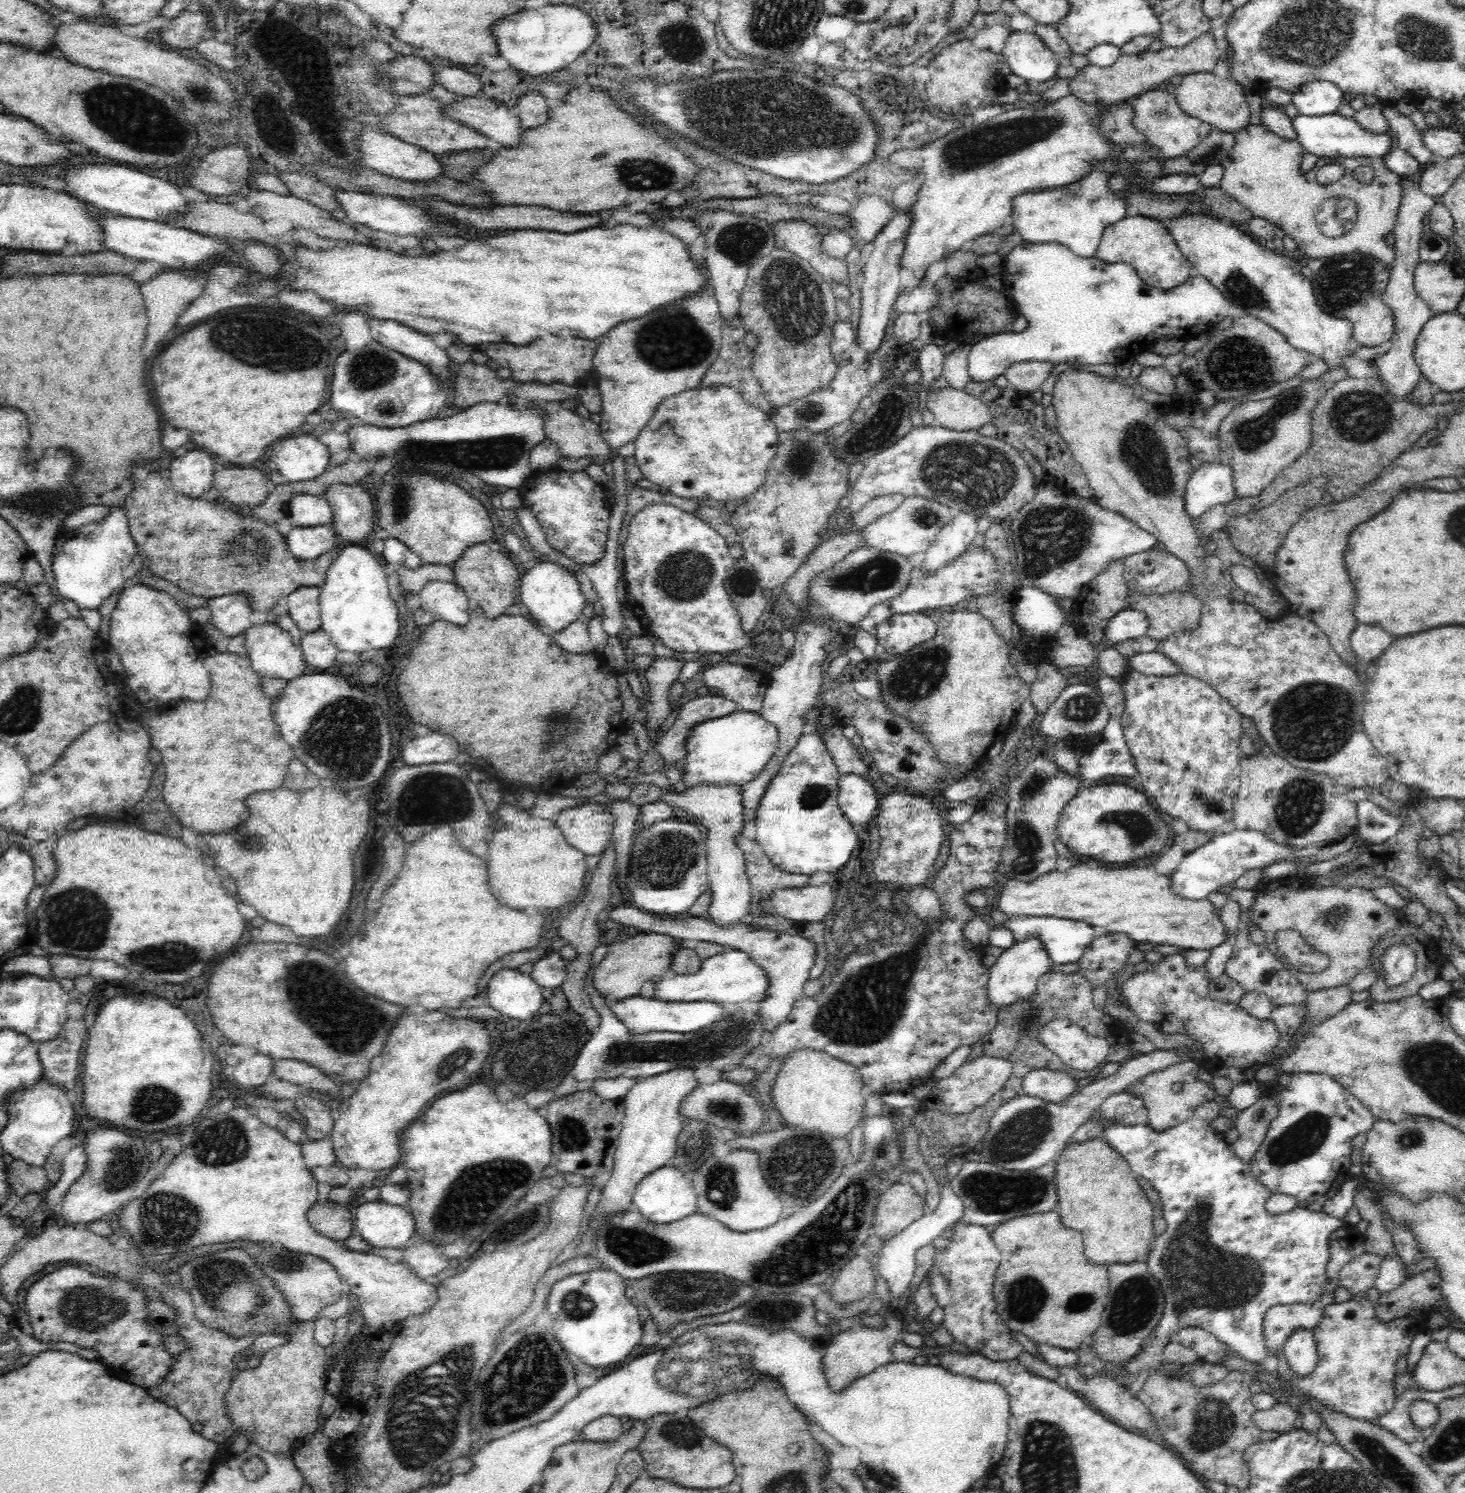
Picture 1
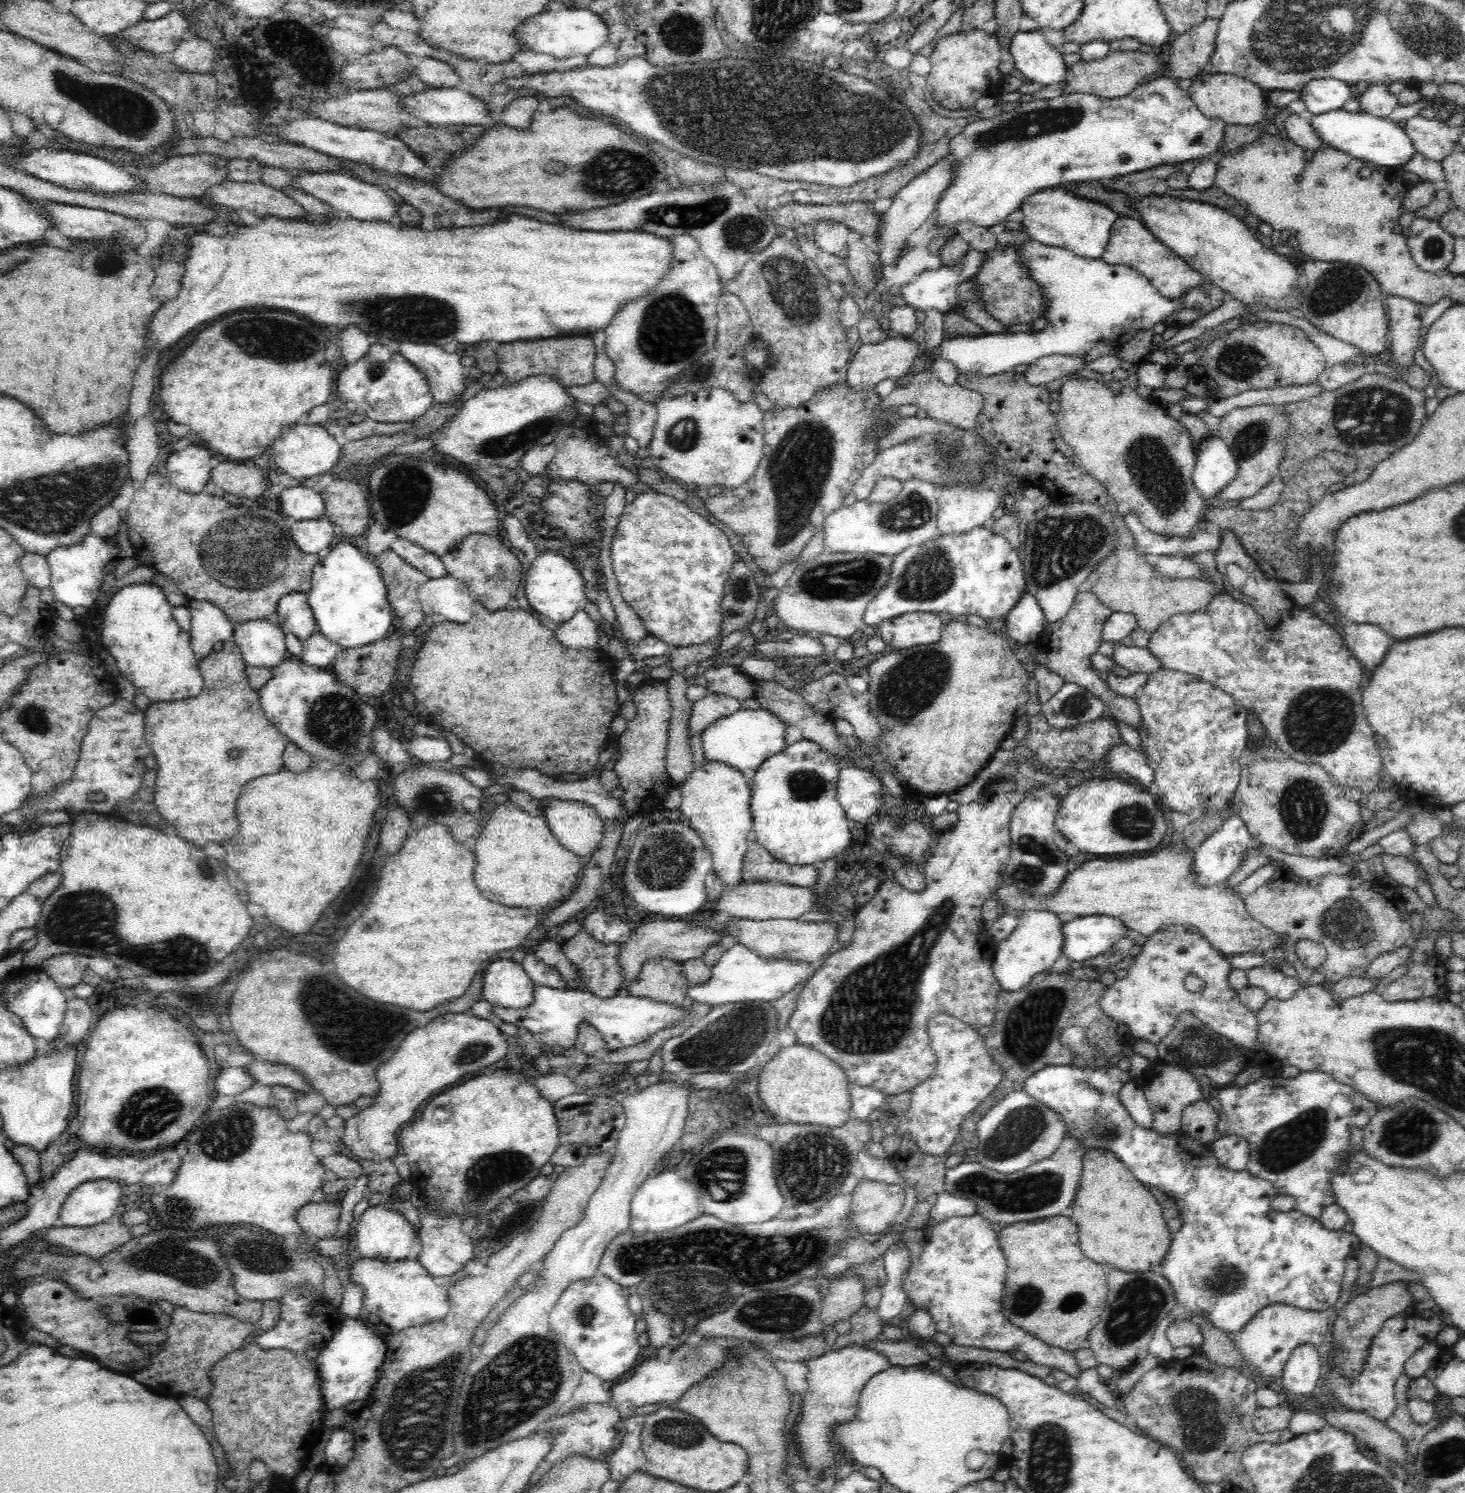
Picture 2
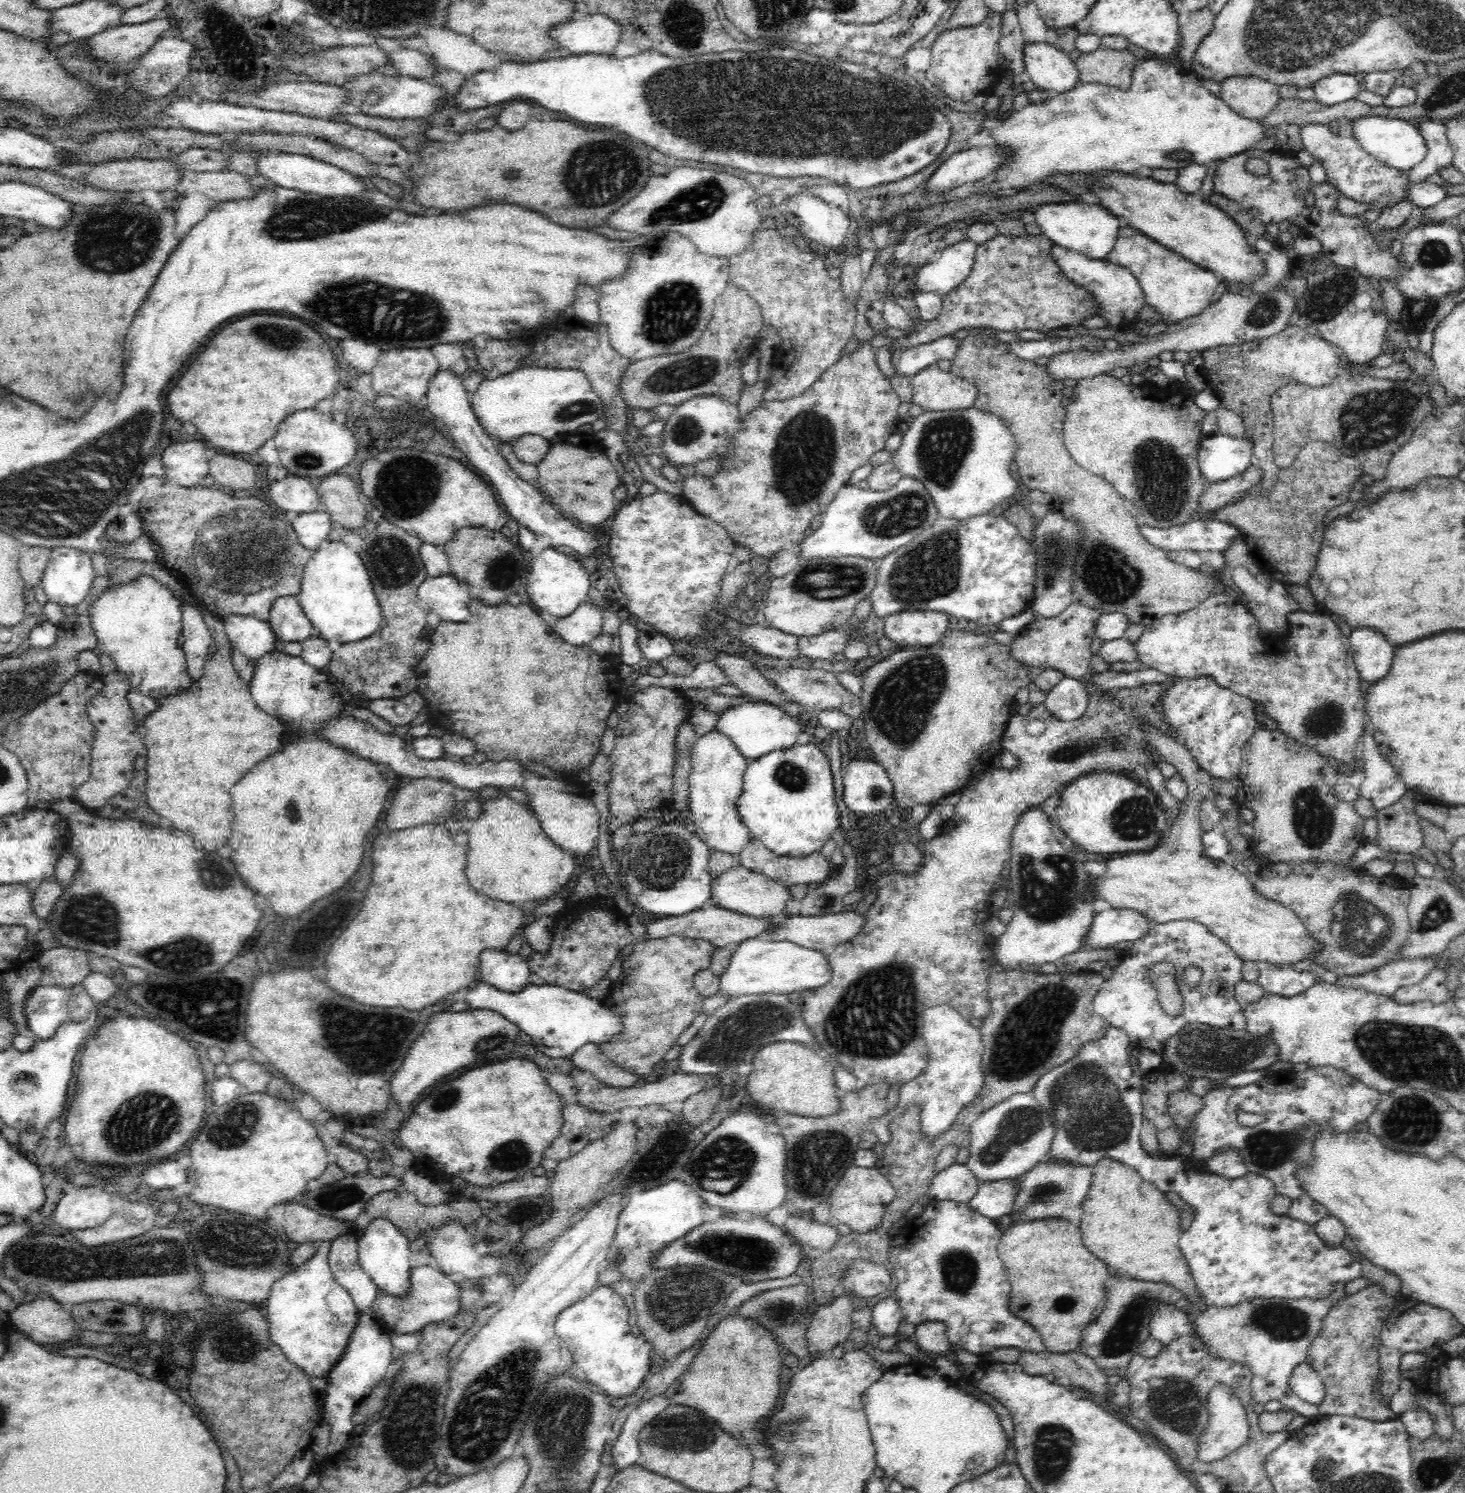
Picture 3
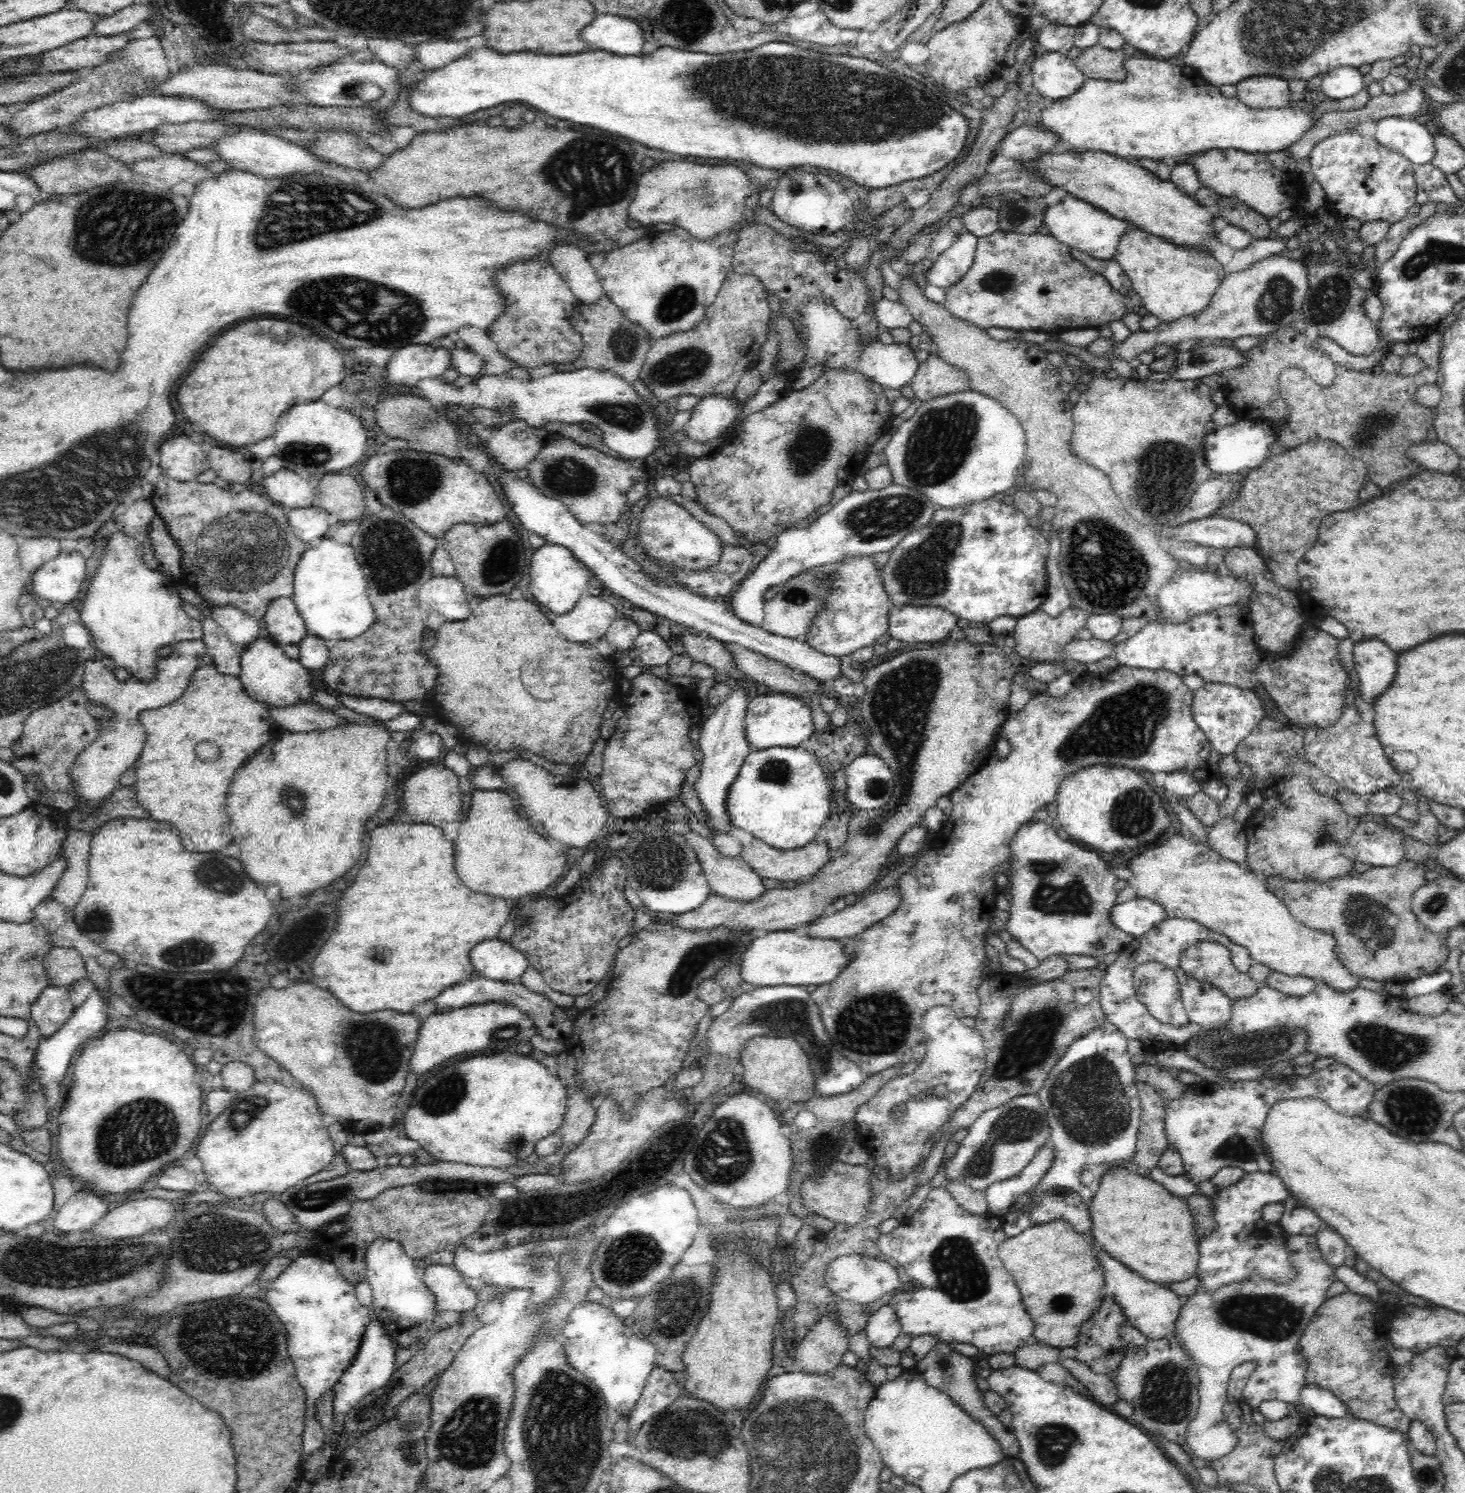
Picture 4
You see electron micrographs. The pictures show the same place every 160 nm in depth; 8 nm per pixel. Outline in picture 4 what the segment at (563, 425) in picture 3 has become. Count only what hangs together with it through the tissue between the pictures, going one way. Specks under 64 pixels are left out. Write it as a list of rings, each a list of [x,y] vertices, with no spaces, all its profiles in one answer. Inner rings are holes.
[[[580,368],[573,372],[555,372],[539,379],[520,380],[508,374],[483,375],[475,383],[480,395],[475,400],[479,409],[508,413],[511,420],[524,420],[540,432],[545,425],[576,425],[590,422],[602,431],[602,441],[622,458],[644,458],[660,444],[656,436],[658,414],[650,408],[632,386],[612,371]]]

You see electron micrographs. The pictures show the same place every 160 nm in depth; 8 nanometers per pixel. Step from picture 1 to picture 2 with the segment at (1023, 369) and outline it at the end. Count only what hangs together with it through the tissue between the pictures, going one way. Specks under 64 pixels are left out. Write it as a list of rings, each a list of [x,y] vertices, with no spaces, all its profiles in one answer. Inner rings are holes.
[[[1053,354],[1038,358],[1036,362],[1028,364],[1022,372],[1022,376],[1028,384],[1045,385],[1056,378],[1065,377],[1066,374],[1074,374],[1076,370],[1084,368],[1084,364],[1086,361],[1076,358],[1076,356]]]

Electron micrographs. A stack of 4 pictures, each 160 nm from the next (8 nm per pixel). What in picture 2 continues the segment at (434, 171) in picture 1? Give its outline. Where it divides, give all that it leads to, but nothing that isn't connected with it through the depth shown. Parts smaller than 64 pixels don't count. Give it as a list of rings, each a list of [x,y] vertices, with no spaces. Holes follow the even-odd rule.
[[[312,117],[297,121],[284,121],[281,127],[277,129],[274,127],[273,132],[279,132],[282,138],[299,142],[300,145],[327,154],[329,157],[362,163],[375,168],[376,171],[389,174],[414,176],[418,170],[425,167],[425,162],[397,136],[374,132],[370,129],[336,124]]]

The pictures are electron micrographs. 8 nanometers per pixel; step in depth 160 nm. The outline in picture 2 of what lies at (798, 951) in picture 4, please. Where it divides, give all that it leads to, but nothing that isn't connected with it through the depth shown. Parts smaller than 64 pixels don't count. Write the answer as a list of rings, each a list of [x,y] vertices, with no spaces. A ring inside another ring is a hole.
[[[734,944],[722,954],[720,960],[711,968],[711,976],[706,982],[692,984],[687,994],[690,999],[710,1006],[720,1006],[739,1002],[758,1002],[778,1000],[790,992],[796,984],[807,981],[813,976],[811,964],[787,960],[764,960],[743,944]]]

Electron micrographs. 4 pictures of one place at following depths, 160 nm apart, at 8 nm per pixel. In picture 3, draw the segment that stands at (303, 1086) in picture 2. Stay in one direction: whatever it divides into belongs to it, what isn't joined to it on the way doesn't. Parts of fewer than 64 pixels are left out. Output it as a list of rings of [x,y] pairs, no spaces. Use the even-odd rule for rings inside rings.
[[[240,1060],[230,1066],[230,1074],[234,1080],[237,1080],[248,1093],[264,1092],[268,1090],[271,1081],[272,1070],[264,1064]]]

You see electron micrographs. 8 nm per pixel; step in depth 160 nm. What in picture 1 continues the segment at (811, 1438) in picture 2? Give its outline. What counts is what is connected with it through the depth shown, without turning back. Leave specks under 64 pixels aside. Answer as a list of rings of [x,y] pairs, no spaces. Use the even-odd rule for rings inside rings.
[[[882,1313],[882,1324],[880,1326],[861,1326],[859,1329],[855,1330],[852,1327],[844,1331],[839,1331],[838,1334],[832,1337],[828,1346],[826,1347],[826,1352],[823,1362],[823,1372],[826,1376],[828,1385],[834,1393],[840,1393],[843,1389],[848,1388],[852,1382],[857,1379],[862,1379],[867,1374],[876,1371],[879,1367],[885,1364],[891,1363],[893,1359],[892,1351],[890,1348],[896,1344],[896,1341],[900,1339],[902,1334],[902,1323],[900,1319],[893,1314],[887,1314],[886,1316]]]

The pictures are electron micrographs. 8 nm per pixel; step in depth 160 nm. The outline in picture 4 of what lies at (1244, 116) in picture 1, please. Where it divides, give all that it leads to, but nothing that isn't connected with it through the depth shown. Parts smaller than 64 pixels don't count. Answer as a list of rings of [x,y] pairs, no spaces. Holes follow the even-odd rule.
[[[1254,76],[1236,84],[1236,97],[1250,108],[1284,108],[1292,99],[1286,80],[1272,76]]]

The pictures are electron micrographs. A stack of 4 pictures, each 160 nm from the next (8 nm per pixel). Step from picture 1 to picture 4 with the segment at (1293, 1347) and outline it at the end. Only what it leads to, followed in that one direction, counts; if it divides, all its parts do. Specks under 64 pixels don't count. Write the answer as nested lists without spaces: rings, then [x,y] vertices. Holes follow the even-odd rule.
[[[1306,1382],[1301,1389],[1300,1399],[1302,1404],[1309,1408],[1314,1415],[1331,1418],[1351,1417],[1348,1410],[1335,1398],[1334,1394],[1316,1384],[1312,1385],[1310,1382]]]

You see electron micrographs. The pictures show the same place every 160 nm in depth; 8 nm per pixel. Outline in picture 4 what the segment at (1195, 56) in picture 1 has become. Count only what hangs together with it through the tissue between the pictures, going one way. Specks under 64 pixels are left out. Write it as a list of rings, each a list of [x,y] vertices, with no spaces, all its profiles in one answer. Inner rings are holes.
[[[1098,44],[1083,49],[1075,59],[1075,65],[1083,73],[1085,80],[1125,81],[1127,77],[1124,49],[1108,50]]]

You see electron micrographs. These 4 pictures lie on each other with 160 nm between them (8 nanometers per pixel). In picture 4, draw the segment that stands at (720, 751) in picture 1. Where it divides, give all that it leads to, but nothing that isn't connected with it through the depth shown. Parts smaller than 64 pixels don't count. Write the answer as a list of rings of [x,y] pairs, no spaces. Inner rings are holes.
[[[782,694],[750,697],[744,714],[744,728],[748,745],[754,746],[756,751],[772,747],[796,748],[800,742],[806,742],[806,738],[815,732],[810,718],[810,708],[804,706],[802,700]]]

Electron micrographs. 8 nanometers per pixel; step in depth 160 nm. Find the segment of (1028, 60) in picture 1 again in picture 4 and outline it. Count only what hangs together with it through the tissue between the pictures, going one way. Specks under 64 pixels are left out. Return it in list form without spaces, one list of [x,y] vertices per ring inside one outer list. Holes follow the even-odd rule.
[[[1059,52],[1036,54],[1031,67],[1034,90],[1043,98],[1060,100],[1074,94],[1086,81],[1075,61]]]

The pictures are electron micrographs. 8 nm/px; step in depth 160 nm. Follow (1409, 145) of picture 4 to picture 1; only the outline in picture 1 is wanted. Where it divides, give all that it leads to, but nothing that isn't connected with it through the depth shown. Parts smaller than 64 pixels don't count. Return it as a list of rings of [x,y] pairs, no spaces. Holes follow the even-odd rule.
[[[1298,113],[1291,119],[1292,127],[1296,131],[1296,142],[1300,143],[1304,152],[1315,154],[1318,158],[1369,156],[1369,158],[1380,159],[1393,146],[1392,138],[1389,138],[1386,133],[1376,135],[1376,133],[1364,131],[1354,118],[1347,118],[1338,113],[1324,116],[1304,116]]]

